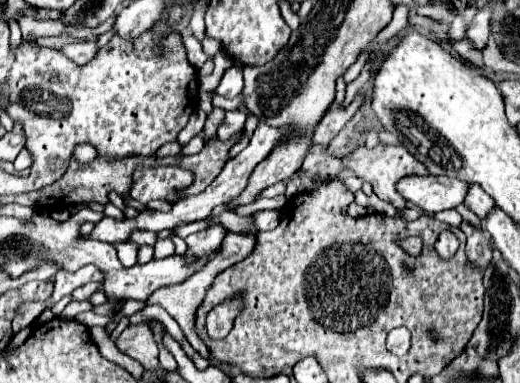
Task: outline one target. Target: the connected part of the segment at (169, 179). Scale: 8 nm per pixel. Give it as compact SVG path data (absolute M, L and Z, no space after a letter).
M150 166L134 172L130 196L140 204L150 200L176 200L176 192L192 182L192 174L180 166Z

